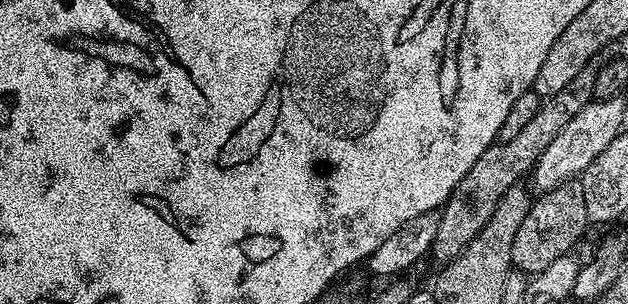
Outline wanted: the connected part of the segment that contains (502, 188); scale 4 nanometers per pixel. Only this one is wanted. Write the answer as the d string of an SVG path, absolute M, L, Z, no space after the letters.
M598 61L588 62L571 83L567 84L567 88L542 101L534 119L514 139L494 142L482 156L479 156L479 159L475 160L470 172L463 176L463 180L442 207L431 258L441 262L440 264L448 264L460 256L465 250L465 245L486 226L487 220L491 218L491 213L503 195L511 187L518 185L523 180L521 179L523 175L526 177L532 171L537 165L539 156L543 154L548 144L555 140L555 136L563 130L564 125L594 99L594 82L599 68Z

